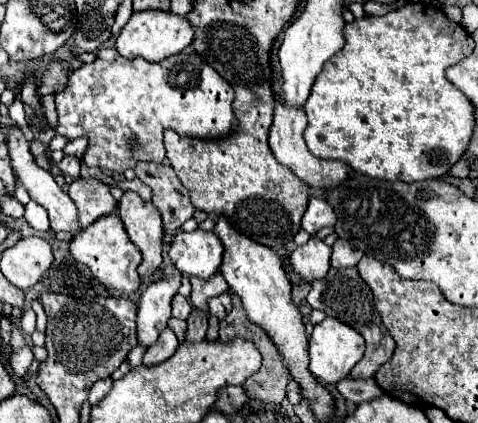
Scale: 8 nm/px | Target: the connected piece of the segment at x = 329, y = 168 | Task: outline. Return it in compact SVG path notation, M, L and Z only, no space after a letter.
M278 96L276 100L276 110L274 110L274 122L270 126L270 150L272 154L278 158L280 164L292 168L292 172L302 180L306 182L312 190L324 194L328 188L336 188L340 186L340 182L348 180L354 176L354 170L340 162L340 160L318 160L316 156L310 154L310 150L306 148L306 142L304 142L304 126L306 126L306 114L304 110L300 108L286 108L282 104L282 98Z

